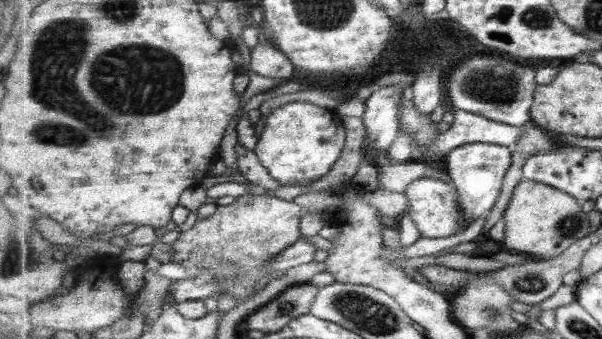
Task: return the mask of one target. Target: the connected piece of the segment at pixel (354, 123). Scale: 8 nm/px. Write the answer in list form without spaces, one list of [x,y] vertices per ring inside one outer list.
[[[343,115],[341,120],[347,131],[345,147],[343,147],[339,159],[333,163],[329,173],[309,184],[310,192],[328,190],[340,183],[348,182],[359,169],[366,134],[363,118]]]

